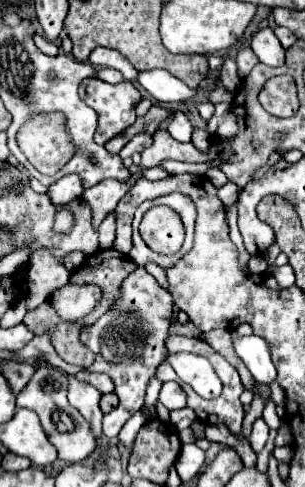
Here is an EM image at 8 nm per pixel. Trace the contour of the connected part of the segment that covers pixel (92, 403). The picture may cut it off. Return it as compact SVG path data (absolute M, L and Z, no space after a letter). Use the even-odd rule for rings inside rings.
M69 375L69 403L87 419L97 439L103 437L103 431L101 431L103 411L99 409L99 399L101 399L101 393L95 387L81 383L73 375Z

